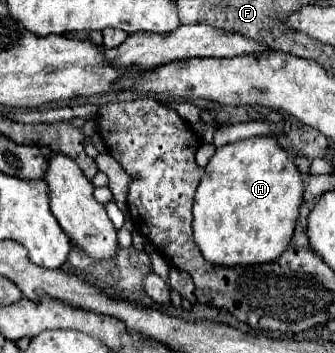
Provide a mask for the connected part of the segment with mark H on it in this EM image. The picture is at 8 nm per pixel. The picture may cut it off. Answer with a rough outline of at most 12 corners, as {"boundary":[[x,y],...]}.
{"boundary":[[274,138],[216,150],[194,242],[216,266],[274,262],[304,180]]}

